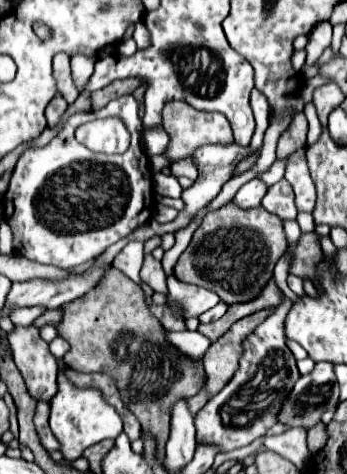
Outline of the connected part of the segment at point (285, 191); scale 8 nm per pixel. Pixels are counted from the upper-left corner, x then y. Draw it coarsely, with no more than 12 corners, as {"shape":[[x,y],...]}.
{"shape":[[287,179],[271,187],[263,207],[281,219],[295,219],[293,189]]}

